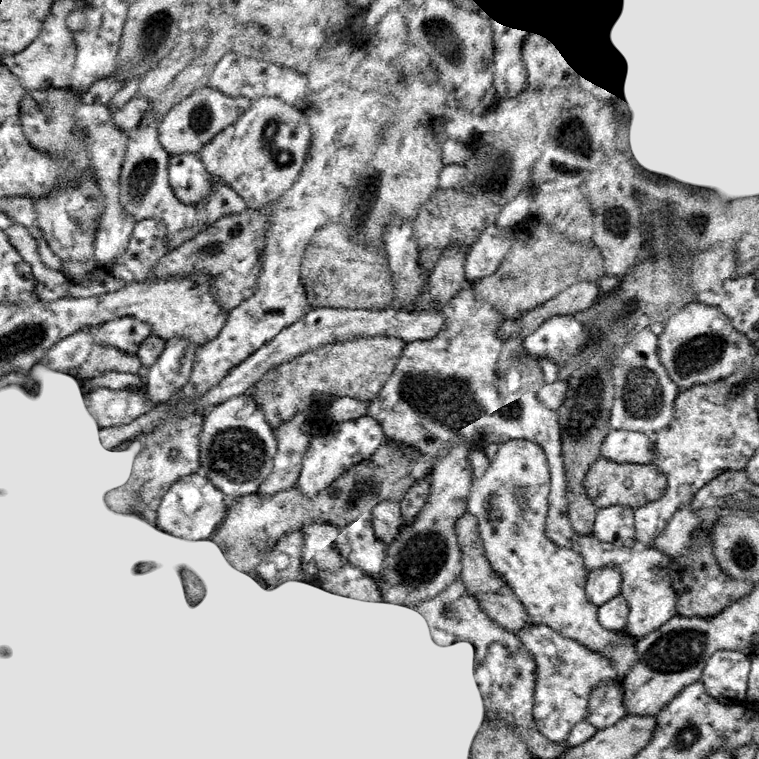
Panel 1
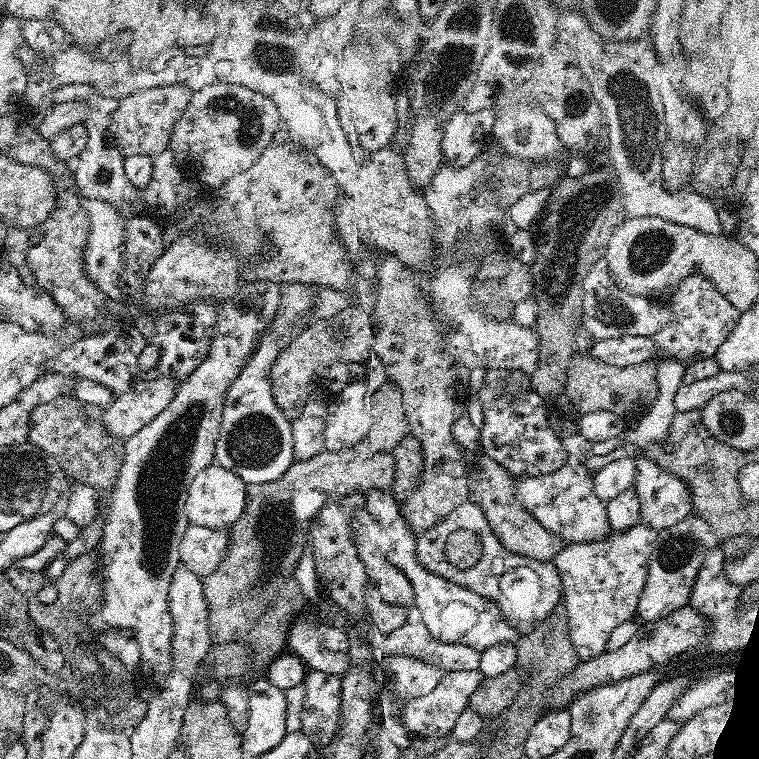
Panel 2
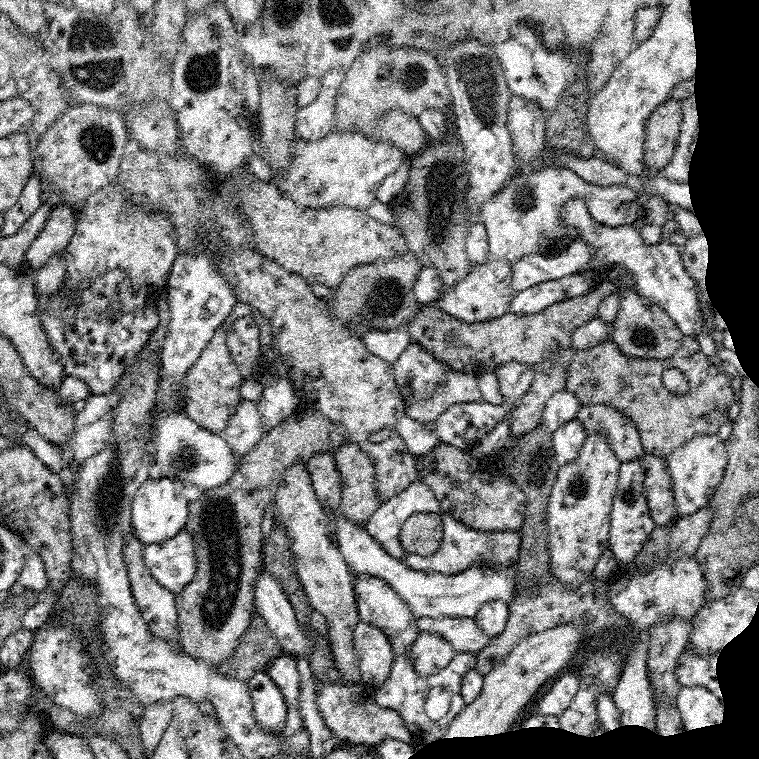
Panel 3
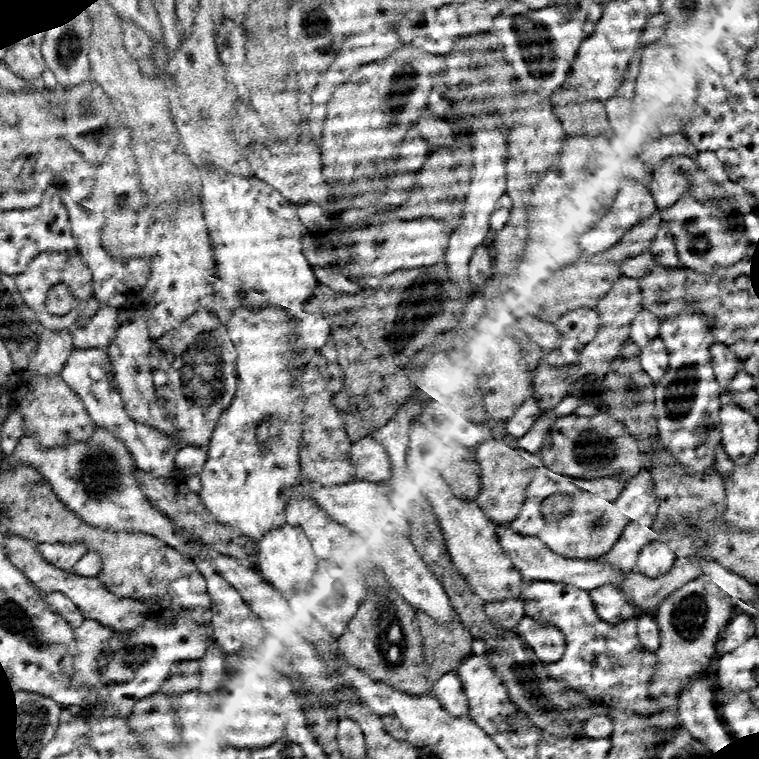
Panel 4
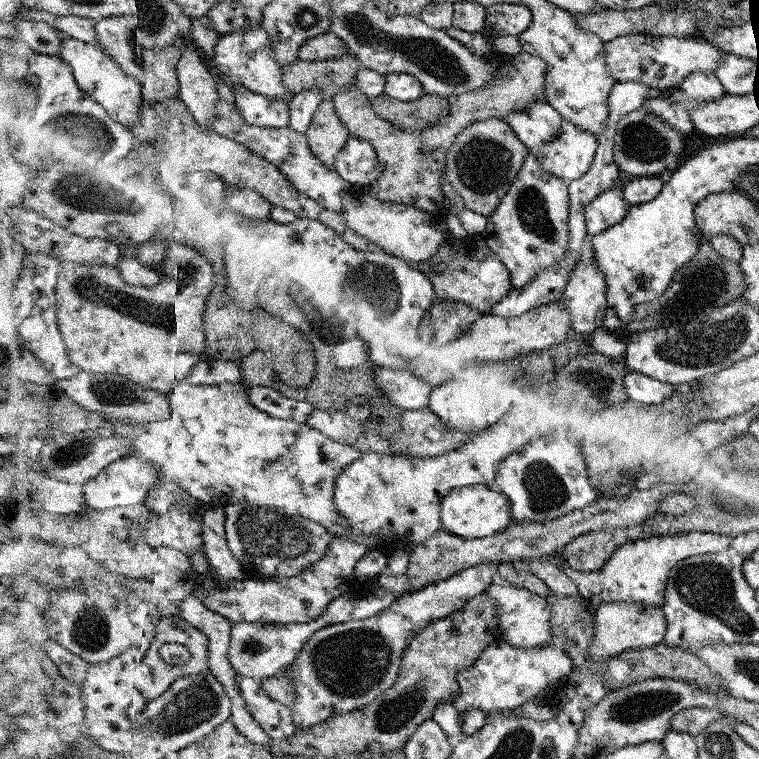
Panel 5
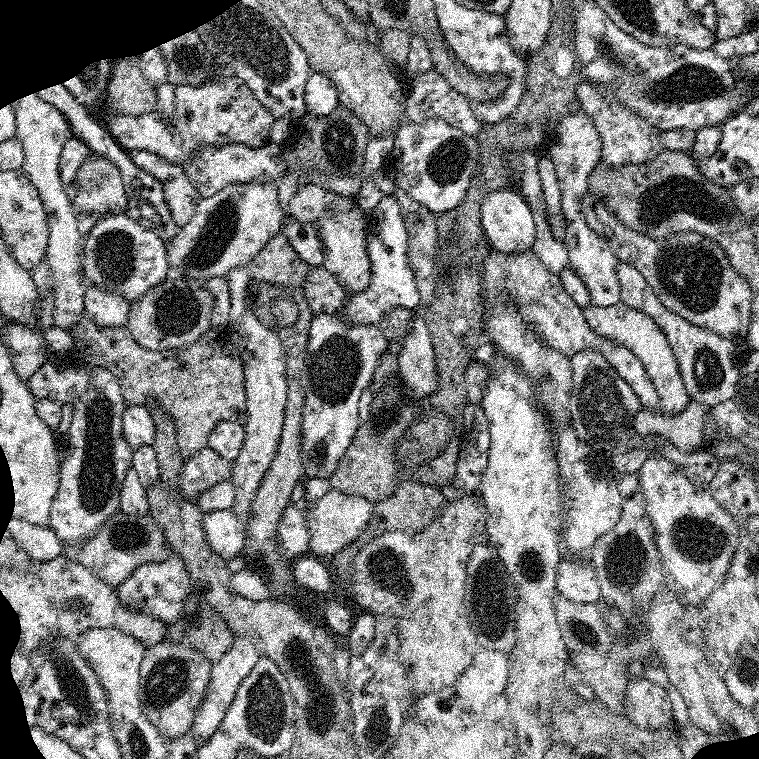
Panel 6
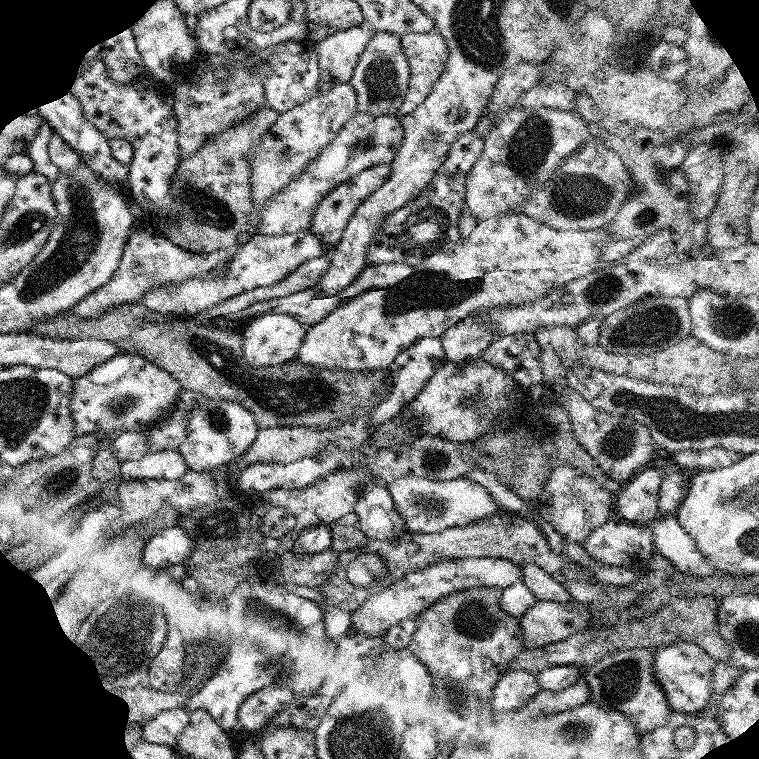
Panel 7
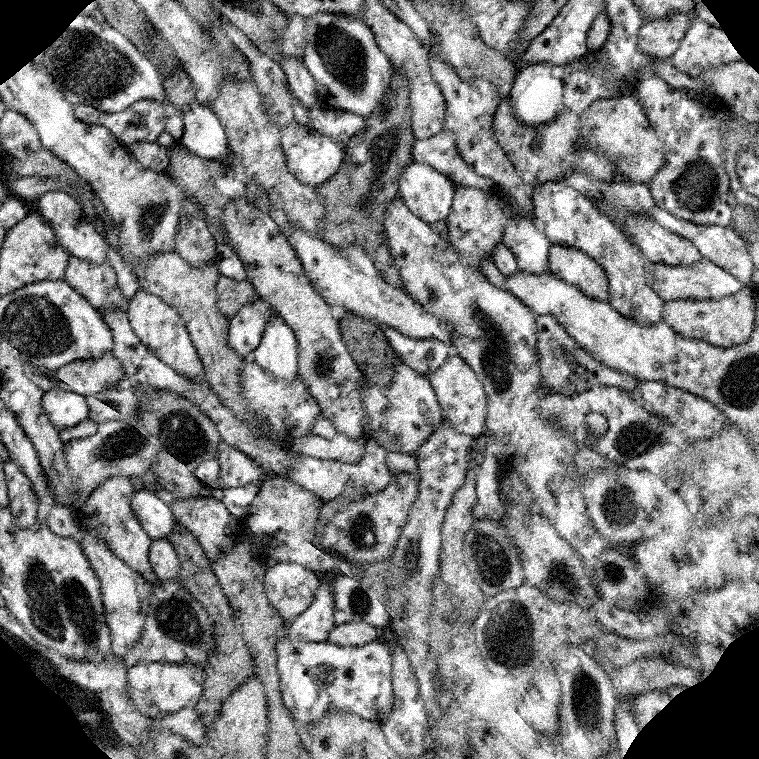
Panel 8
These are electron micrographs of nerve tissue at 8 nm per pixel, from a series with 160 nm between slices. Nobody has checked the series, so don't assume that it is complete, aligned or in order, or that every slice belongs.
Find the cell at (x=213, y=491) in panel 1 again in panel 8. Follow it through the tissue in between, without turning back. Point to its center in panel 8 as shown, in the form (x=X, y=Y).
(x=427, y=191)

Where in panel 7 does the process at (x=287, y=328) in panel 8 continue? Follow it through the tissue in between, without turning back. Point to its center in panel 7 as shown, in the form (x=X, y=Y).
(x=428, y=506)

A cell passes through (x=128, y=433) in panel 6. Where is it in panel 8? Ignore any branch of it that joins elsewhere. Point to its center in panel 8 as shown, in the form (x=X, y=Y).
(x=157, y=518)

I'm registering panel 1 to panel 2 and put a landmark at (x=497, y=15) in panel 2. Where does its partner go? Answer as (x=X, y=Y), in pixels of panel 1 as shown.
(x=557, y=122)

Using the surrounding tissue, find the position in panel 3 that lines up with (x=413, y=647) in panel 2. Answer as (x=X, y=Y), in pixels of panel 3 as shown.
(x=400, y=636)

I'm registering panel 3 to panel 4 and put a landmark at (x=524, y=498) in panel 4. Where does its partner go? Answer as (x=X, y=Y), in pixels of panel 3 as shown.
(x=384, y=518)

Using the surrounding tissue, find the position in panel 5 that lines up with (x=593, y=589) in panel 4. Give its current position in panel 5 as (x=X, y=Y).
(x=590, y=228)

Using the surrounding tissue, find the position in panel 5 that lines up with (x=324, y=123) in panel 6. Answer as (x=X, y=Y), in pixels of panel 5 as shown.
(x=610, y=374)

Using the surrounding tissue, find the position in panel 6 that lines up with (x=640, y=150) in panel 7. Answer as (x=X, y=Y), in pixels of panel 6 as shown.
(x=666, y=640)

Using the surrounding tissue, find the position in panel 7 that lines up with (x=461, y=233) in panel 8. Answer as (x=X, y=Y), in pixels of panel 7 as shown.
(x=320, y=307)

